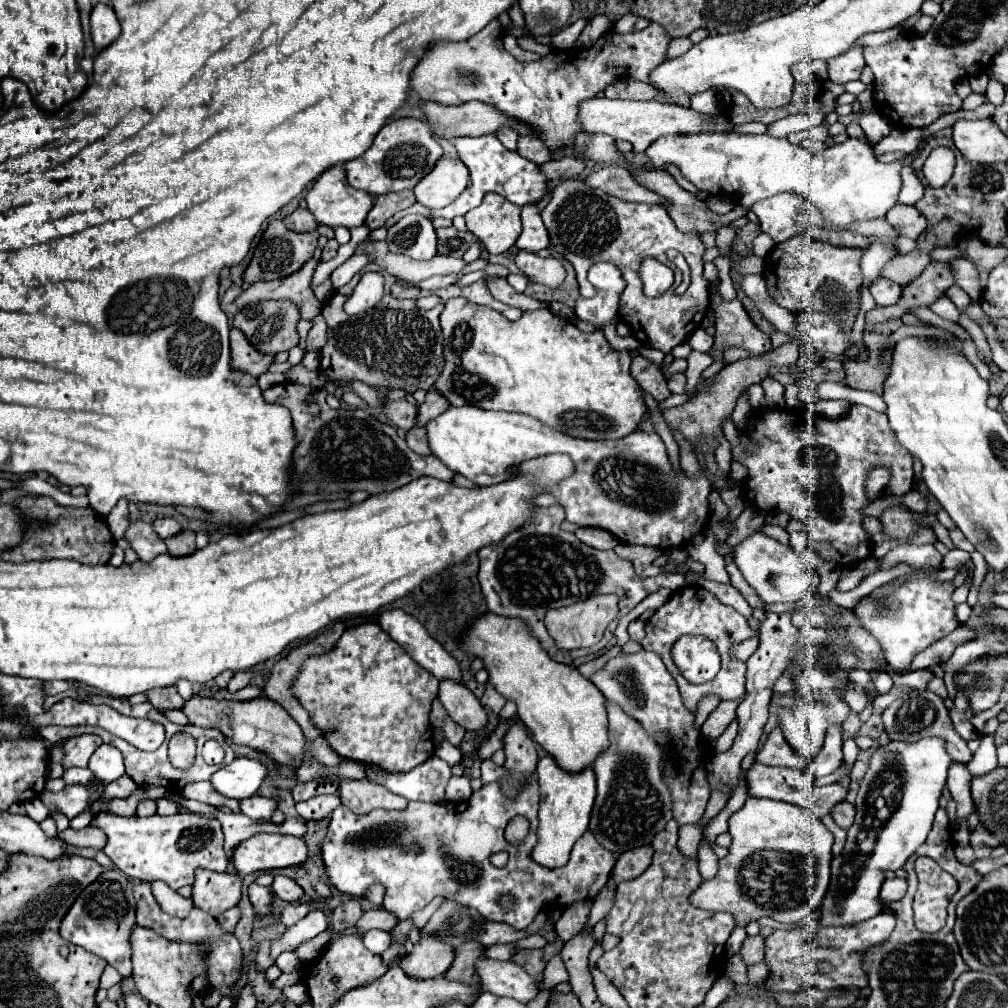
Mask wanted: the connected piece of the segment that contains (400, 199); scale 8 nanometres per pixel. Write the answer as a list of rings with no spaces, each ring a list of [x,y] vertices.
[[[400,191],[400,193],[386,193],[378,195],[374,201],[372,211],[366,217],[366,225],[384,225],[394,213],[408,209],[414,203],[412,191]]]

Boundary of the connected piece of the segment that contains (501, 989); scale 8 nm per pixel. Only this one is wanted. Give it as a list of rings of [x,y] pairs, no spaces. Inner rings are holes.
[[[478,959],[476,971],[480,975],[484,991],[498,997],[512,997],[520,1003],[528,1003],[540,991],[540,983],[530,977],[520,965],[514,965],[510,961]]]

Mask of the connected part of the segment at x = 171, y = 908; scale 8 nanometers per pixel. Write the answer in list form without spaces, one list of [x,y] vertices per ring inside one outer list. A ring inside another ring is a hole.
[[[160,881],[152,883],[152,893],[154,893],[156,901],[160,903],[160,907],[162,907],[168,915],[172,915],[172,917],[184,919],[184,917],[194,909],[192,899],[184,899],[182,895],[178,895],[176,891],[172,891],[166,883],[160,883]]]

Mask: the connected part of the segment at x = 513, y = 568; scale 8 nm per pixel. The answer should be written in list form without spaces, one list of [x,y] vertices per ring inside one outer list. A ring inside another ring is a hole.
[[[560,505],[550,507],[536,507],[532,511],[532,517],[516,531],[506,535],[500,543],[486,545],[478,551],[480,559],[480,573],[478,581],[482,587],[482,593],[486,597],[490,613],[502,615],[502,617],[516,617],[522,619],[530,633],[536,635],[544,651],[558,663],[568,663],[576,657],[586,657],[590,653],[602,651],[610,639],[614,637],[614,629],[626,613],[630,613],[644,597],[650,593],[656,593],[662,587],[668,587],[672,591],[680,589],[684,585],[684,575],[678,573],[662,573],[650,579],[642,579],[634,573],[634,567],[628,559],[618,557],[614,551],[598,551],[588,545],[582,547],[582,541],[576,539],[574,533],[562,531],[560,523],[564,521],[564,509]],[[598,593],[614,593],[618,595],[618,619],[614,619],[602,641],[596,643],[590,649],[574,649],[574,651],[562,651],[556,647],[554,639],[548,635],[544,627],[544,615],[552,607],[564,607],[572,605],[574,601],[598,595]]]

